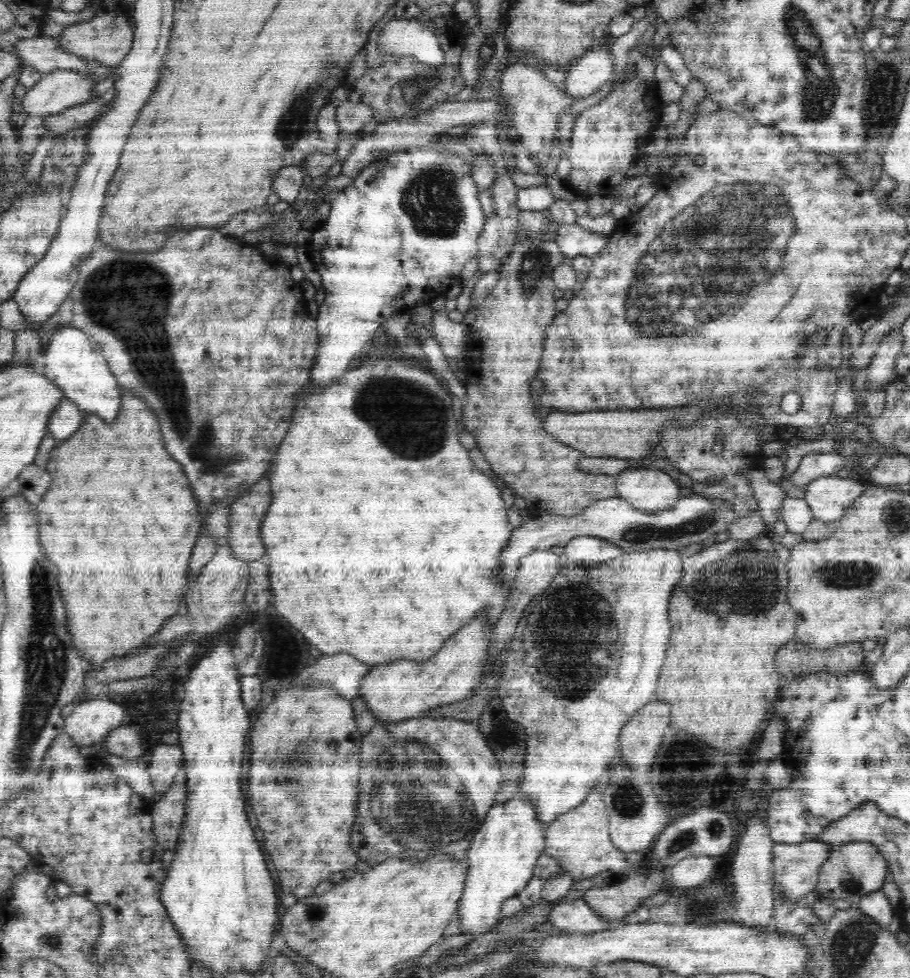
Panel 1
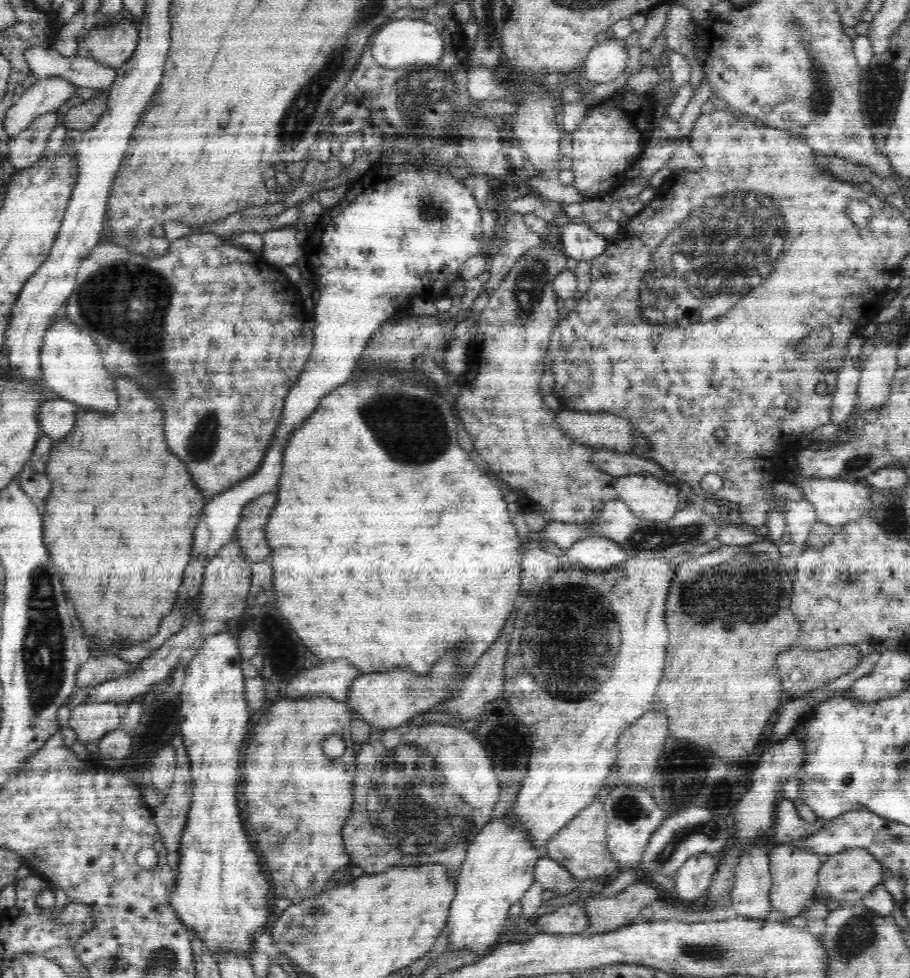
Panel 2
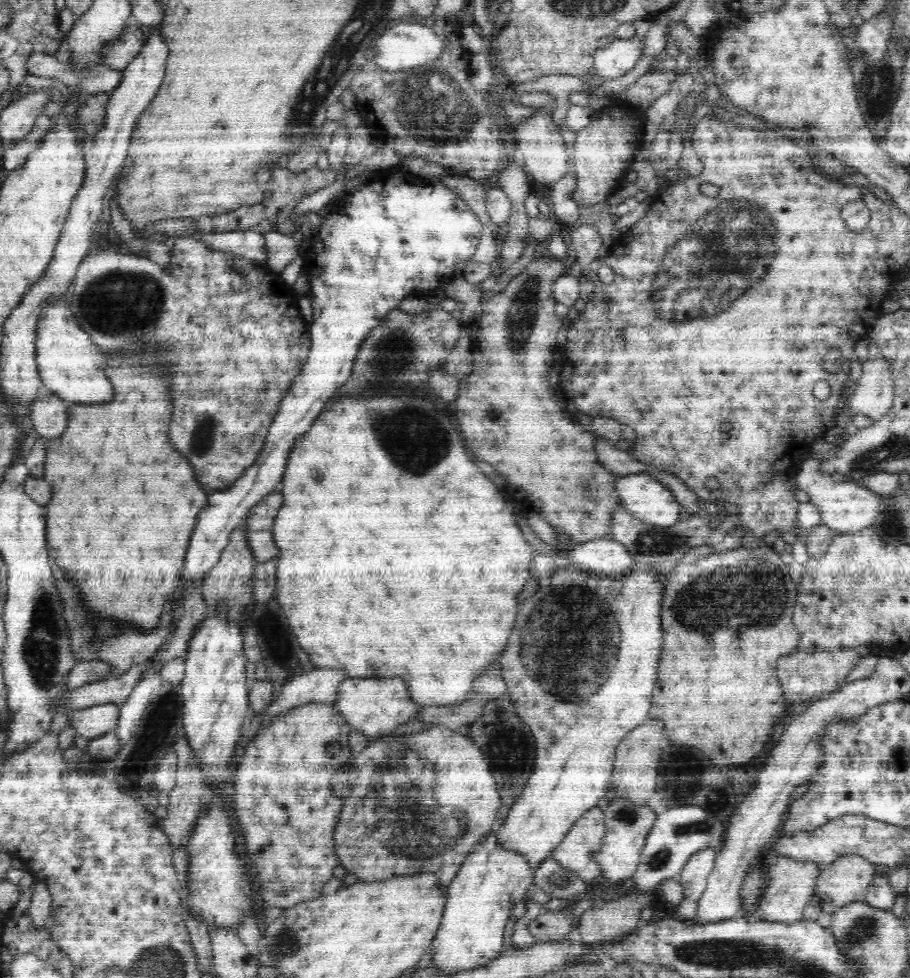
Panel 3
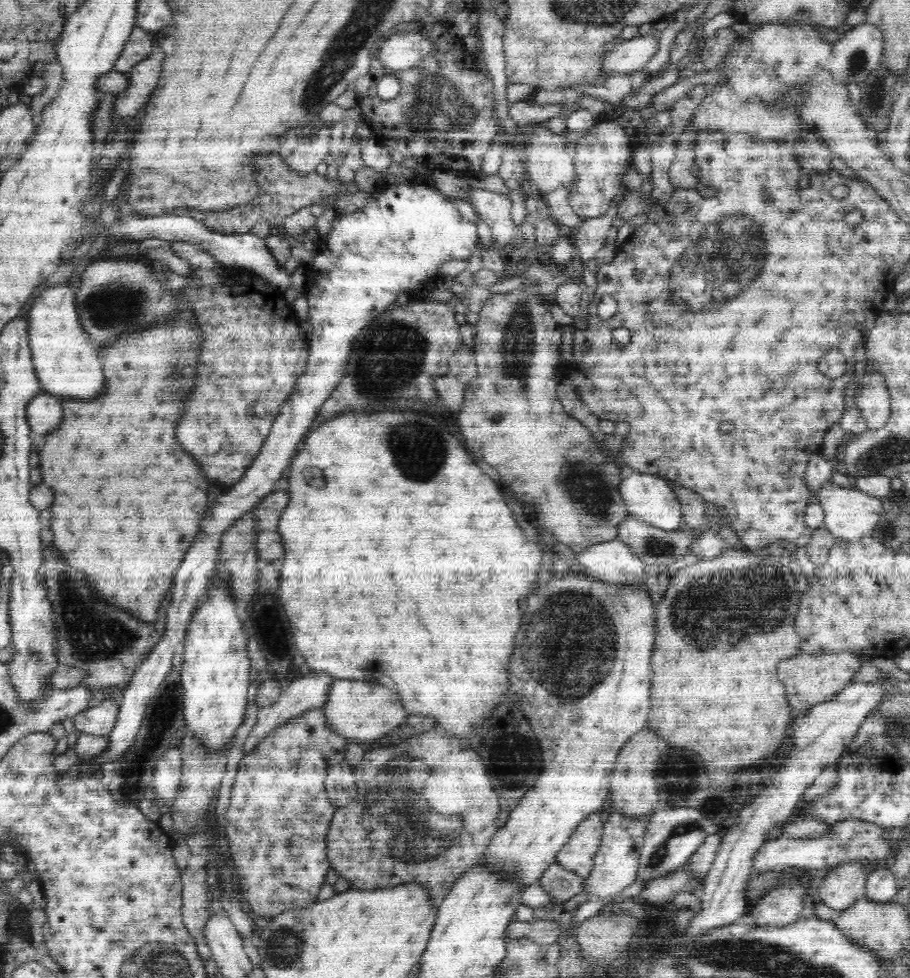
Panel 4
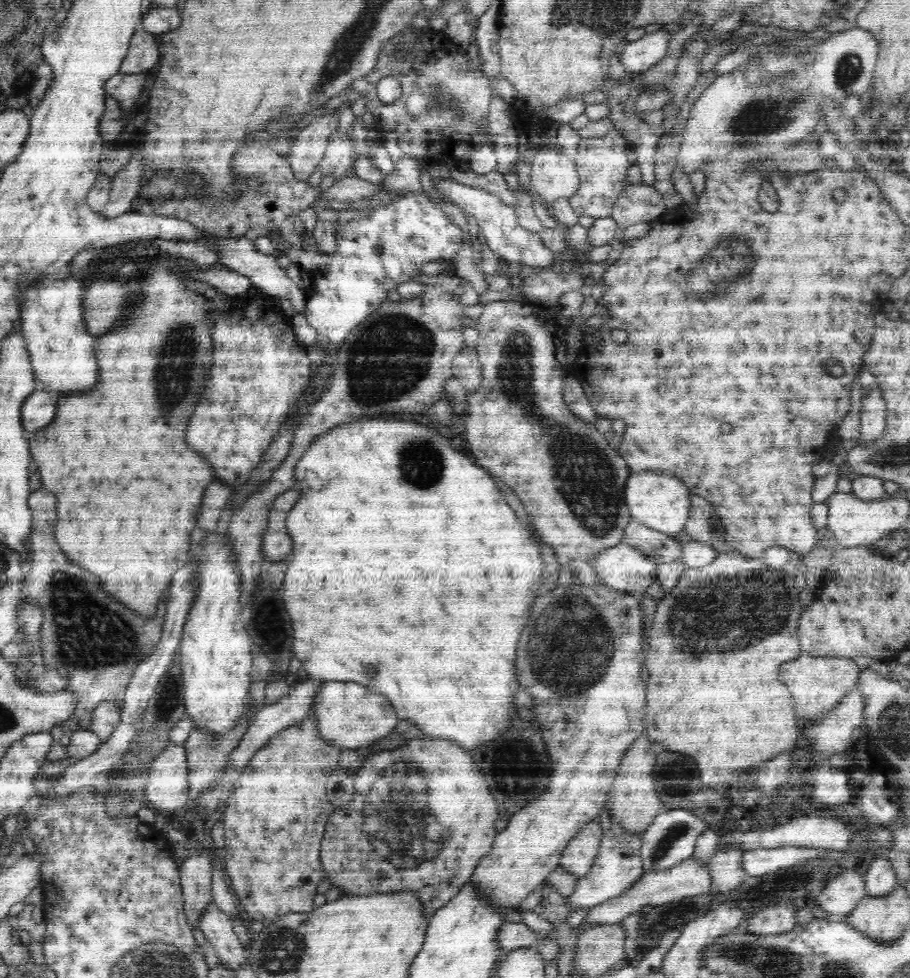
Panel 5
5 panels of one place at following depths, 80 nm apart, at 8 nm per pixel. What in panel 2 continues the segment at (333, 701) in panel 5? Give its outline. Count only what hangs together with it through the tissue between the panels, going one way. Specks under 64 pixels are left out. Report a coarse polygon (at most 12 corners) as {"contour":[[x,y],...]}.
{"contour":[[455,648],[427,676],[361,675],[350,713],[372,730],[396,729],[452,700],[468,680]]}

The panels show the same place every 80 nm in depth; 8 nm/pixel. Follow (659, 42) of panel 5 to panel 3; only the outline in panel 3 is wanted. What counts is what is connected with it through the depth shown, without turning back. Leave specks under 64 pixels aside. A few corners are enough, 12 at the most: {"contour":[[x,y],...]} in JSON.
{"contour":[[616,39],[594,54],[592,81],[630,72],[644,43]]}

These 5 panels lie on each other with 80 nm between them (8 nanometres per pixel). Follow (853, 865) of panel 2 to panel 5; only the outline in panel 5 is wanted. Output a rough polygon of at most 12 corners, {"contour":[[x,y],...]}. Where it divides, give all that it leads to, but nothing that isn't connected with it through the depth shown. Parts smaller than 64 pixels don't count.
{"contour":[[858,870],[833,876],[814,900],[843,919],[867,895]]}

